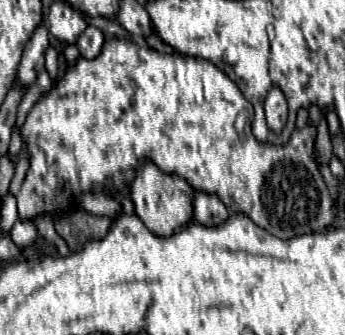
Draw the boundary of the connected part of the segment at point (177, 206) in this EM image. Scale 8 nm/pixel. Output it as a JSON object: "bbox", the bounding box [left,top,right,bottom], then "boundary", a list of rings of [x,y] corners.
{"bbox":[131,162,195,236],"boundary":[[[147,162],[131,182],[131,200],[135,204],[135,214],[141,218],[141,222],[159,236],[171,236],[179,226],[187,226],[187,222],[193,220],[193,202],[195,190],[179,176],[171,176],[161,172],[153,162]]]}

